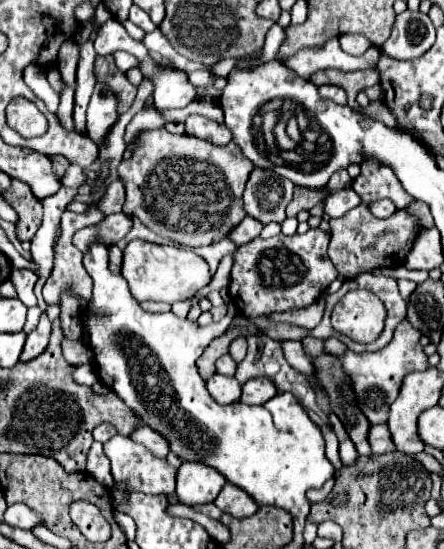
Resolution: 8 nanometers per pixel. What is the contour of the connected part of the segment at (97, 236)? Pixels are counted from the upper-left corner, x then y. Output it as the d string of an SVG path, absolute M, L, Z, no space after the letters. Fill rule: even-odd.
M119 212L119 214L105 216L101 222L93 224L93 226L85 226L77 232L77 248L85 254L85 252L89 252L91 244L111 246L111 244L123 240L129 230L131 230L131 218L127 214Z

